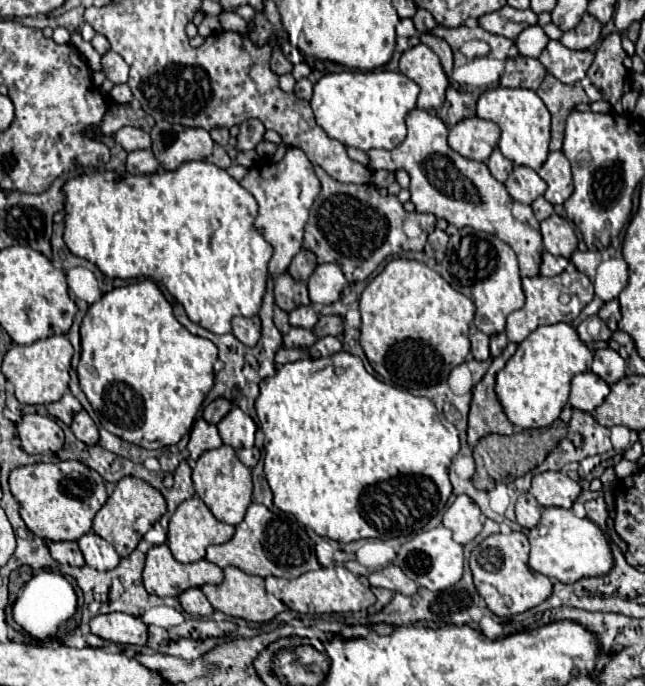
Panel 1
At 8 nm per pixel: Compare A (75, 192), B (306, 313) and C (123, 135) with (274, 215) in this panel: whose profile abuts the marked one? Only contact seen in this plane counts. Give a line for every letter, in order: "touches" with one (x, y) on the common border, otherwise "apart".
A: touches (257, 227)
B: apart
C: apart

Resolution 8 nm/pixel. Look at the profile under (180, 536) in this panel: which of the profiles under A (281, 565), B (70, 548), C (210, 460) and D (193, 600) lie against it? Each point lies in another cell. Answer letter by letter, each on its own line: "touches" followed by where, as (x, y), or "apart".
A: touches (219, 543)
B: apart
C: touches (212, 512)
D: apart

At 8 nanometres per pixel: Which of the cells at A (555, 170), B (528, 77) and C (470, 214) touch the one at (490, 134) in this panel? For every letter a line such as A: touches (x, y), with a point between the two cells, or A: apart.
A: apart
B: apart
C: touches (460, 153)

